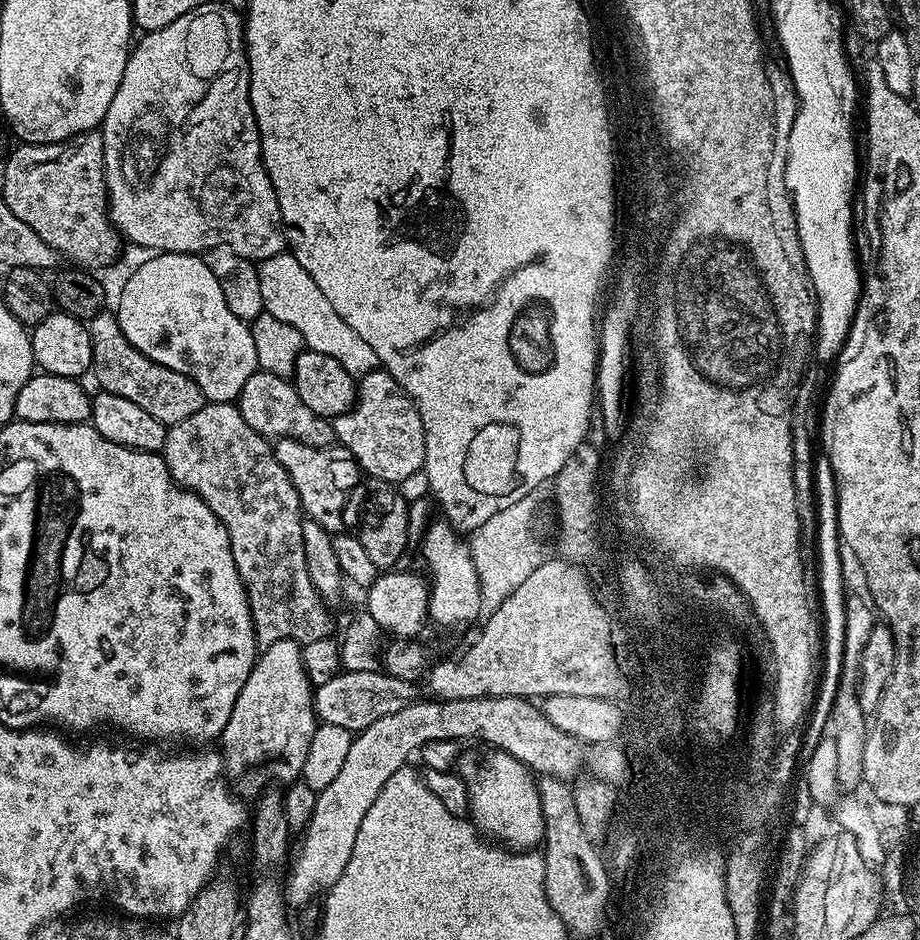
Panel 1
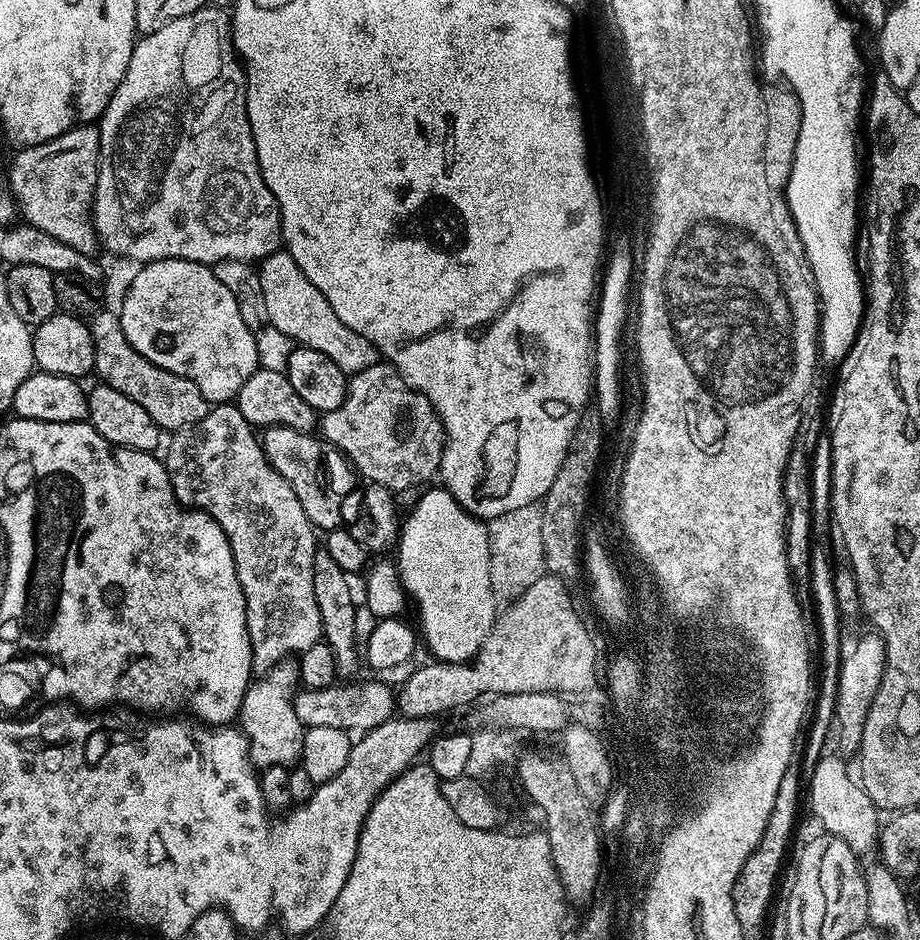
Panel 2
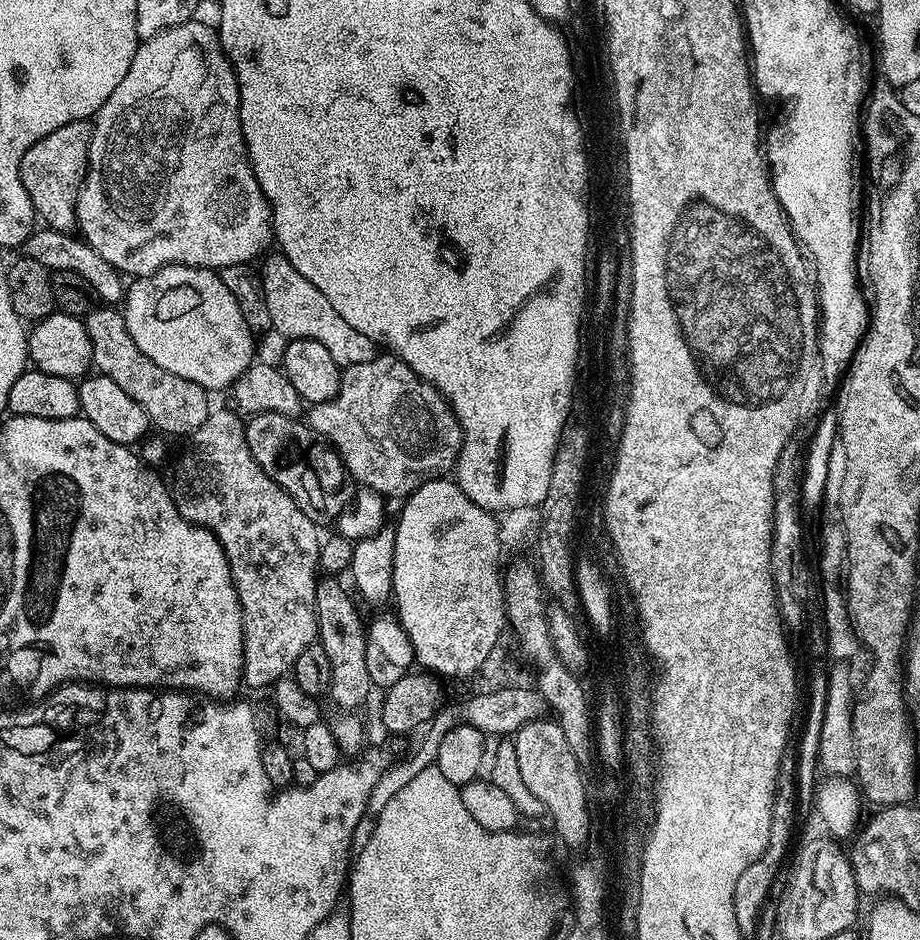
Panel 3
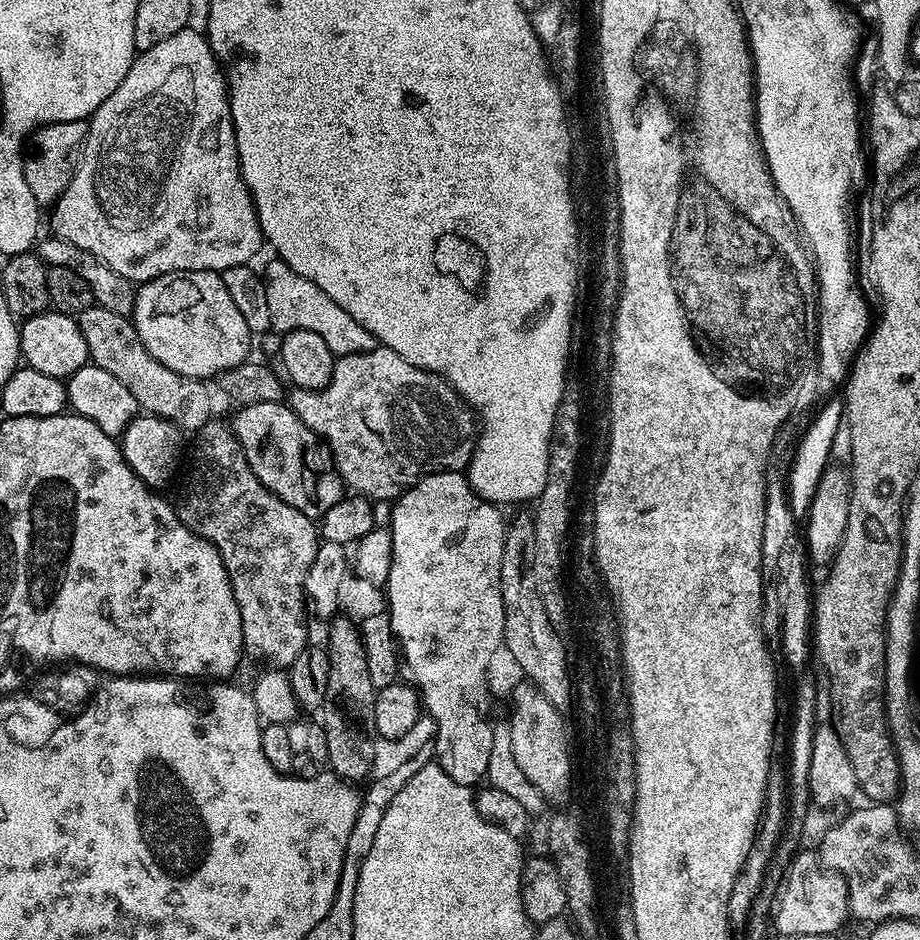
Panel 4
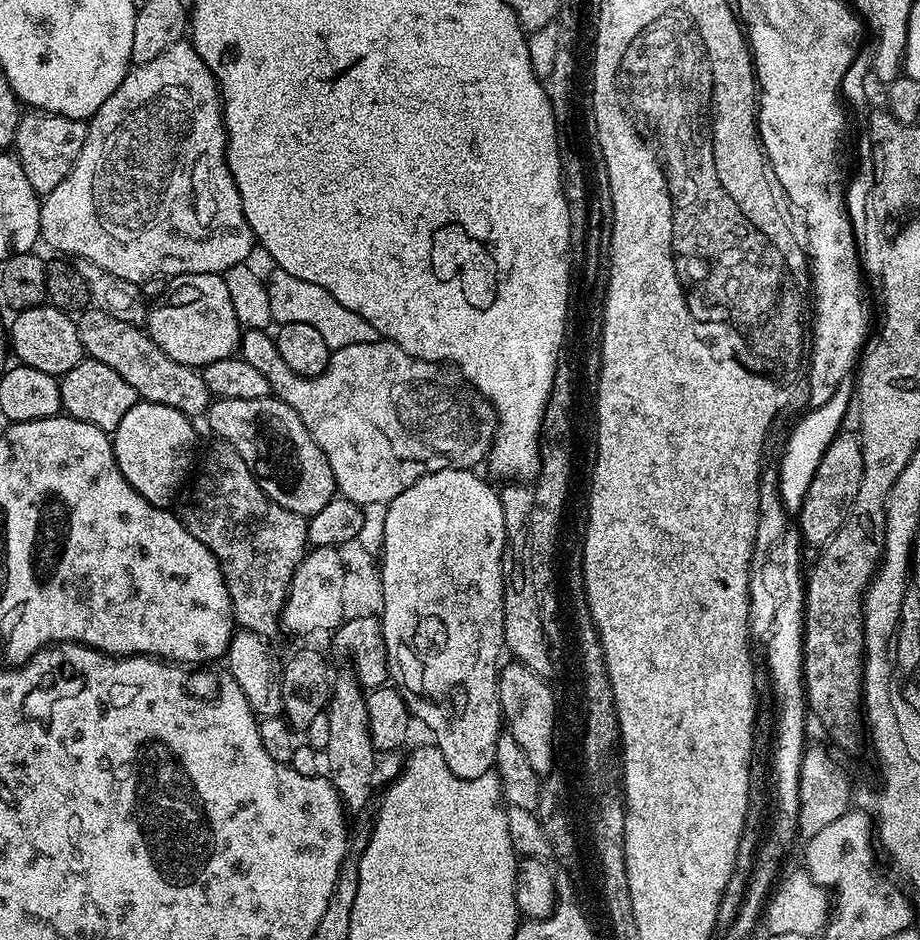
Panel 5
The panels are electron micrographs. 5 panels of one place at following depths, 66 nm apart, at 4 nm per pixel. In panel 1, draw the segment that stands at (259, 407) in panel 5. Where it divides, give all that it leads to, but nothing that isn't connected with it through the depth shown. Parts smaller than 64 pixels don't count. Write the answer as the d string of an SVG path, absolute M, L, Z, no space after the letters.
M276 440L274 451L278 462L282 462L286 474L300 495L303 515L309 520L318 522L318 526L322 526L327 532L343 533L344 507L348 504L348 495L362 479L360 465L347 454L332 452L331 447L315 448L297 440Z

